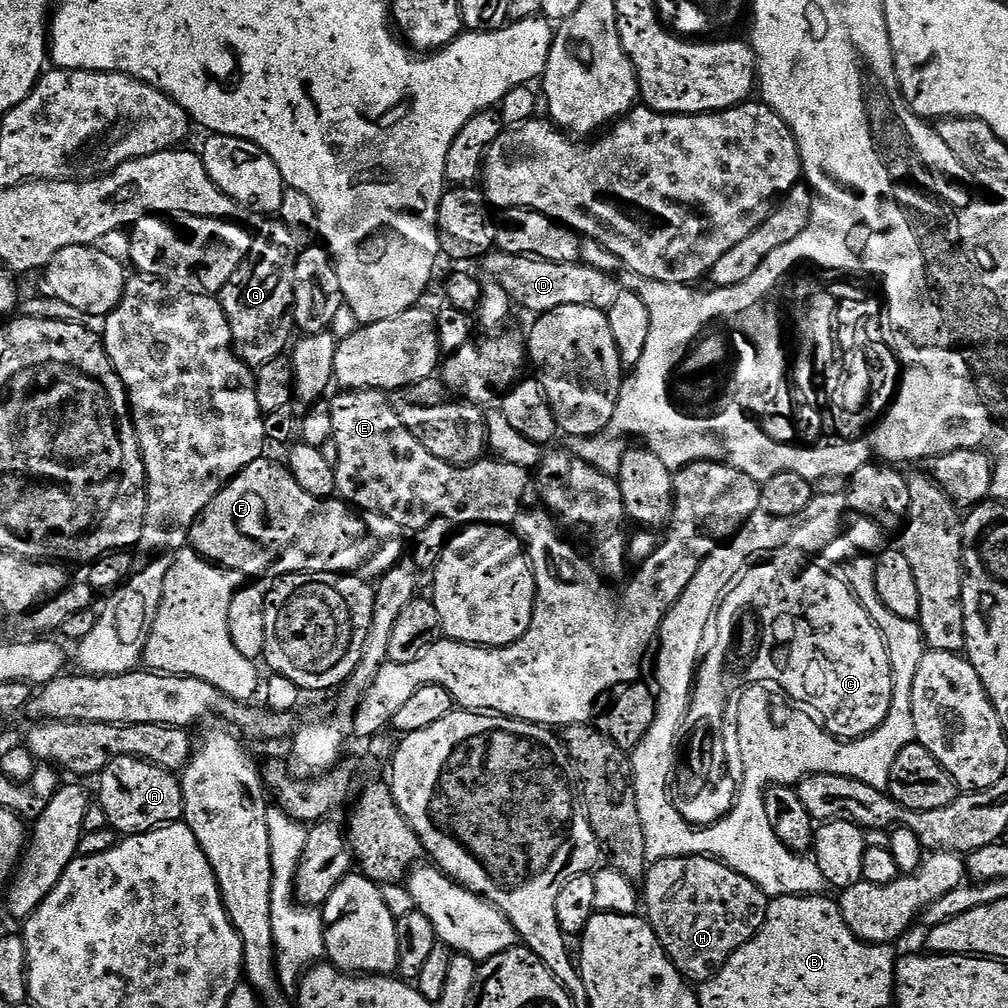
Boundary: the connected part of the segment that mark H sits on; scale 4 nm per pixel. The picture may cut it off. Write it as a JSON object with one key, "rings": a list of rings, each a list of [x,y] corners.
{"rings":[[[679,856],[678,858],[670,858],[669,860],[657,860],[647,869],[646,881],[648,880],[648,913],[646,919],[652,928],[656,931],[656,937],[661,946],[666,950],[666,954],[674,962],[674,966],[681,972],[685,980],[689,982],[703,982],[711,980],[716,976],[736,951],[743,944],[750,942],[760,928],[766,922],[766,914],[770,903],[769,896],[763,892],[757,884],[750,882],[750,878],[746,878],[741,872],[734,871],[730,865],[722,860],[717,860],[710,856]]]}

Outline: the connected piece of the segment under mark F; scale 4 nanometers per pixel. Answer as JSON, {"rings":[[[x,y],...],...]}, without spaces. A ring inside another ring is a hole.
{"rings":[[[261,458],[249,464],[213,498],[208,511],[196,522],[194,548],[204,559],[231,572],[239,572],[244,578],[288,576],[291,572],[356,574],[371,560],[374,541],[368,535],[363,519],[355,514],[343,499],[316,500],[306,494],[298,482],[294,482],[291,472],[283,463],[271,464],[268,458]]]}

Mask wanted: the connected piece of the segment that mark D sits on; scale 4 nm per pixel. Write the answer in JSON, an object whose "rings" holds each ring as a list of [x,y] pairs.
{"rings":[[[493,250],[483,257],[482,264],[492,276],[497,276],[499,287],[510,298],[535,314],[558,310],[558,306],[590,306],[608,309],[618,302],[622,285],[608,272],[600,268],[591,268],[588,262],[578,264],[559,264],[549,260],[539,260],[536,256],[511,256],[499,250]]]}

